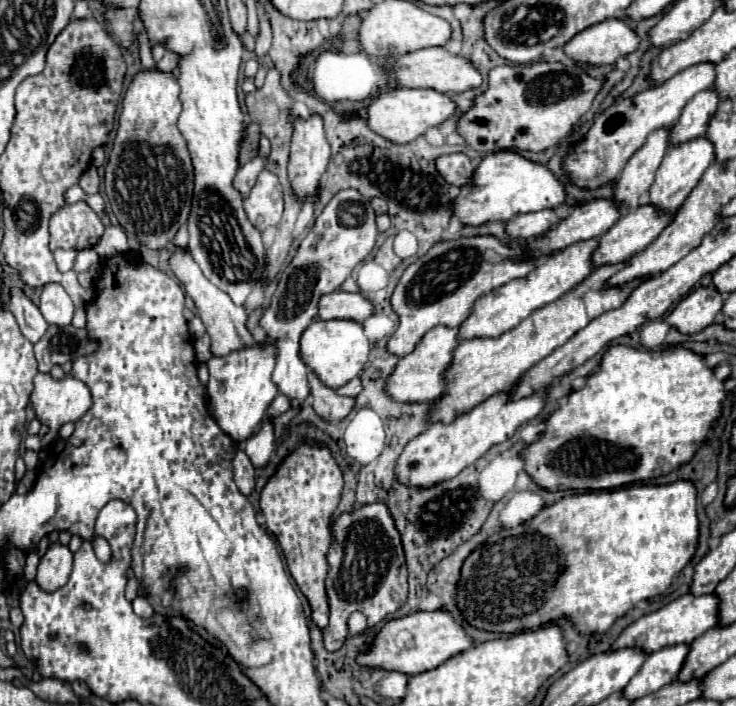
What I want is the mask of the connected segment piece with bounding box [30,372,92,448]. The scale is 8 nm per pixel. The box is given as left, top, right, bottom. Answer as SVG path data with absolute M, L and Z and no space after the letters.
M38 372L36 376L44 376L44 378L40 378L38 382L34 378L34 390L30 394L30 404L32 404L34 412L36 412L36 418L52 430L42 438L42 446L47 448L58 440L59 436L56 430L62 424L76 422L76 420L80 420L88 412L88 408L92 404L92 396L90 396L90 390L86 388L86 384L76 380L76 378L72 378L72 376L66 376L62 380L54 380L50 374L42 374L42 372Z

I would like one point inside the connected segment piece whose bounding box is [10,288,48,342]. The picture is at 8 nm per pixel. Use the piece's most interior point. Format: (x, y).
(31, 322)

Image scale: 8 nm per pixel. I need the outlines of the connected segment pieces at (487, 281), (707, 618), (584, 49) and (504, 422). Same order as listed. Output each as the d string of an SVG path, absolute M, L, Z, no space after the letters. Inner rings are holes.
M494 236L458 238L434 244L422 258L418 258L404 270L390 298L392 310L398 314L400 322L396 332L388 338L386 350L394 356L406 356L430 328L458 328L470 314L470 308L478 296L484 296L486 292L514 278L522 278L532 268L536 268L534 260L522 262L520 254L520 248L510 248Z
M714 594L706 596L680 596L678 600L662 606L656 612L644 614L636 622L632 622L628 628L622 630L622 634L616 638L616 642L610 646L610 652L620 650L620 648L642 648L642 652L652 654L660 648L666 646L676 646L676 644L690 644L698 636L702 636L706 630L714 628L718 624L718 598Z
M610 18L578 32L564 44L564 54L580 64L602 66L614 64L620 56L626 56L638 48L636 32L622 20Z
M514 388L490 396L490 400L484 400L472 412L458 416L452 424L440 424L440 422L432 424L420 436L410 440L396 460L396 466L394 466L396 480L404 486L430 488L434 484L440 484L444 480L458 476L464 468L468 468L480 456L484 456L494 444L510 440L520 424L540 414L546 400L544 394L534 394L534 396L512 402L510 400L512 390Z

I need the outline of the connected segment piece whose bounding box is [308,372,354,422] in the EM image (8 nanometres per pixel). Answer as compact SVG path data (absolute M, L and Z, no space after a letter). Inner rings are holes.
M308 372L308 384L310 384L310 396L312 396L312 408L316 414L326 422L340 422L348 416L348 412L354 406L354 398L340 396L332 388L324 386L314 372Z

